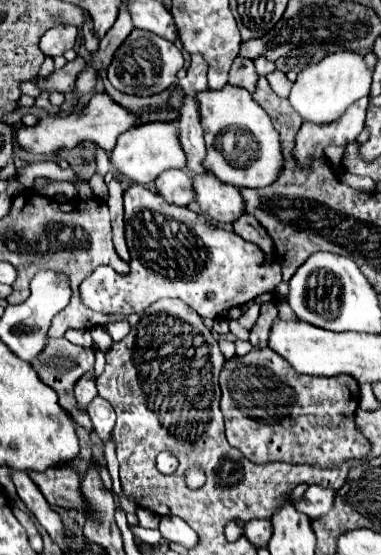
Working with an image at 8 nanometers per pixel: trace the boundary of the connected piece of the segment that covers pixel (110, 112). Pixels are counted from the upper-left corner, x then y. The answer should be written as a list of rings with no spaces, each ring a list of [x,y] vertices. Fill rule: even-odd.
[[[96,93],[88,107],[84,107],[80,113],[70,113],[68,117],[48,115],[34,127],[18,127],[16,145],[24,151],[32,151],[34,155],[50,155],[60,149],[74,149],[80,141],[94,141],[108,153],[114,149],[118,135],[126,133],[132,127],[132,113],[128,113],[128,109],[120,109],[120,105],[110,101],[106,93]]]

